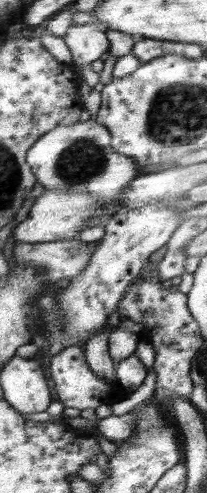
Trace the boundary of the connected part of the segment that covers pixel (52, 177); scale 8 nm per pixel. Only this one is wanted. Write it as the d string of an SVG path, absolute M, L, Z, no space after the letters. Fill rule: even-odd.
M93 116L84 122L74 125L58 125L48 131L40 142L27 152L27 163L36 174L36 180L44 190L70 190L80 194L90 194L96 198L96 217L88 219L82 228L103 226L110 219L112 212L116 213L122 206L122 194L139 178L140 165L132 158L119 154L112 146L111 131Z

